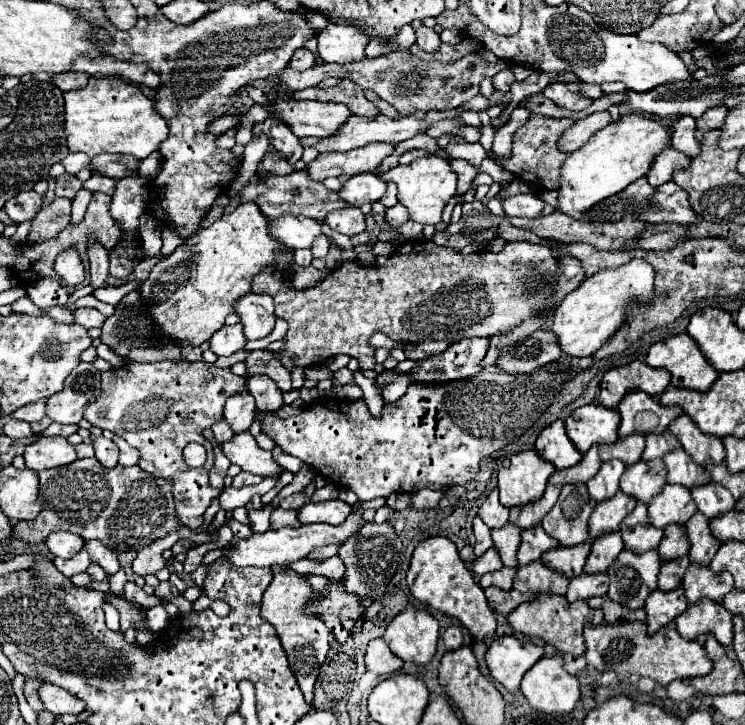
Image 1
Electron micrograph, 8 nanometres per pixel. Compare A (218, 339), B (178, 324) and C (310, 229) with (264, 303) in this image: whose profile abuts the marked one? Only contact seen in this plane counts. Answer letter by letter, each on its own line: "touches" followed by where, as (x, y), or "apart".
A: touches (243, 330)
B: touches (240, 298)
C: apart

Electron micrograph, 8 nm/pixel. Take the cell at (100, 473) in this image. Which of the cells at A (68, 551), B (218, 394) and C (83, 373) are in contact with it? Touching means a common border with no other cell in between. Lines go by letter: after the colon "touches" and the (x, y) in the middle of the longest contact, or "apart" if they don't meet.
A: touches (65, 531)
B: touches (171, 490)
C: apart

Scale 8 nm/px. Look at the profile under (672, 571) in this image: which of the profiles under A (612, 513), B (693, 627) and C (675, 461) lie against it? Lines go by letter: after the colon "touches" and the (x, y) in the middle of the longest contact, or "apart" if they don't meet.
A: apart
B: apart
C: apart

